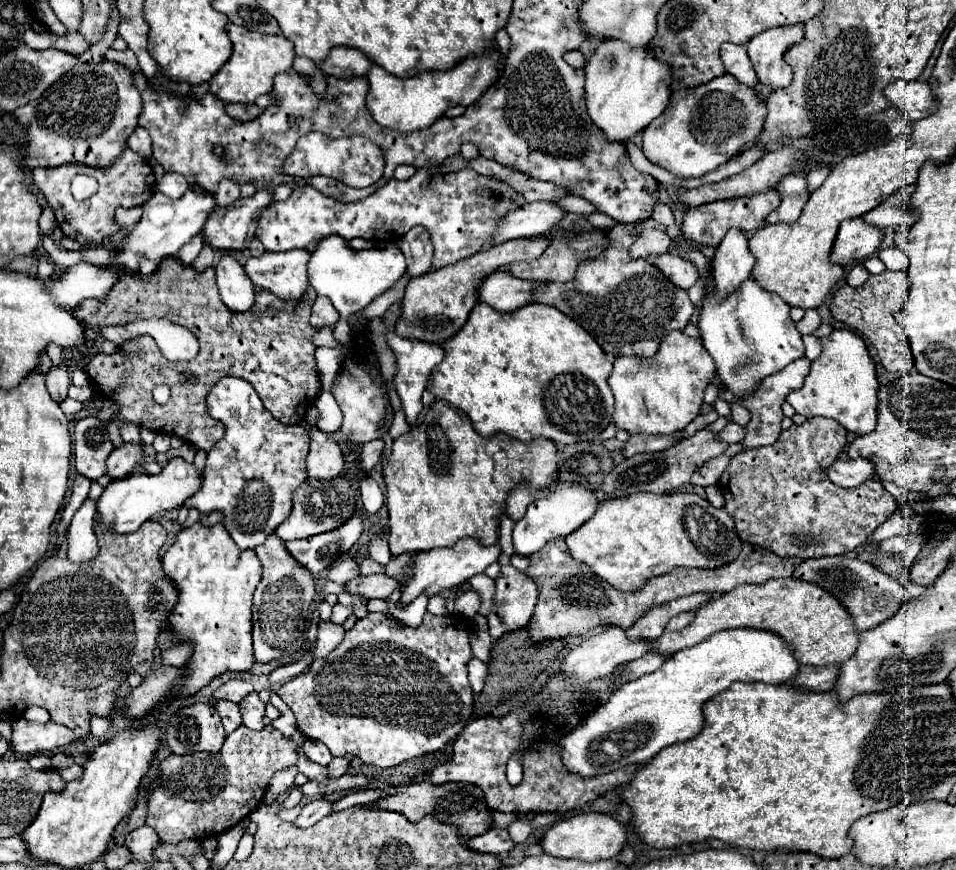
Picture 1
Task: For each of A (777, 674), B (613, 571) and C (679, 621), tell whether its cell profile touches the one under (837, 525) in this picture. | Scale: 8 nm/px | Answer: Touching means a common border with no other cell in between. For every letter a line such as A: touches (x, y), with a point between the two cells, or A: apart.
A: apart
B: touches (734, 524)
C: apart

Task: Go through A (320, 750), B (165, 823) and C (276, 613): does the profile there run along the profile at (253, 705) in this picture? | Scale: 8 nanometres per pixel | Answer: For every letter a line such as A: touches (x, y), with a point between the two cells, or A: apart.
A: apart
B: touches (252, 729)
C: apart

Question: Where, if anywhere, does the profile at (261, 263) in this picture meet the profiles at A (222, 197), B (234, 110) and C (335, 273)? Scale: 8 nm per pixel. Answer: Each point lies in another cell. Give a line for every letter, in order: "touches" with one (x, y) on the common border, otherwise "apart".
A: apart
B: apart
C: touches (307, 270)

